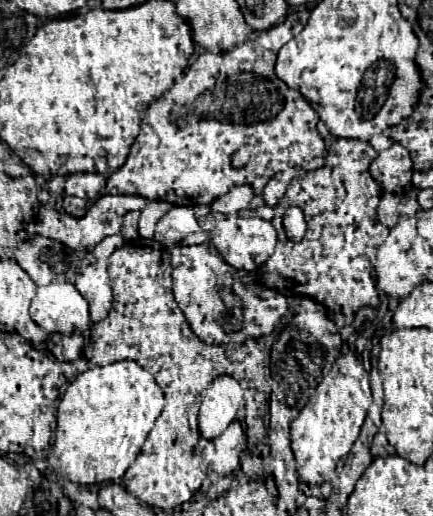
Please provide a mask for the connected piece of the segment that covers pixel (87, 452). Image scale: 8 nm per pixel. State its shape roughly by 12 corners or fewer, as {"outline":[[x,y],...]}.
{"outline":[[131,360],[68,381],[38,469],[119,478],[165,406]]}

